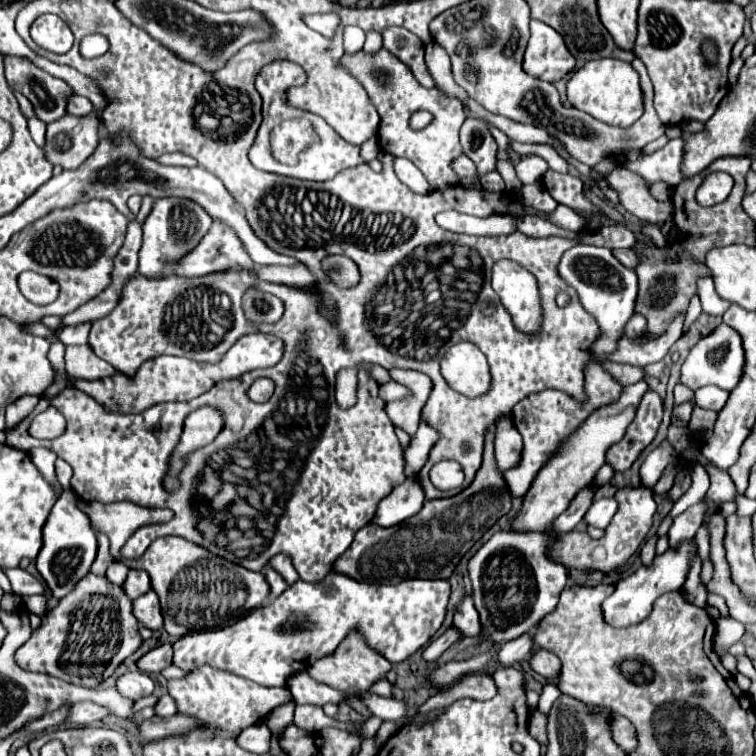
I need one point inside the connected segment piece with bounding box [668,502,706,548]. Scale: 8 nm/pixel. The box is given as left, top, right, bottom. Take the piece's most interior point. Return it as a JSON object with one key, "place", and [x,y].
{"place":[685,526]}

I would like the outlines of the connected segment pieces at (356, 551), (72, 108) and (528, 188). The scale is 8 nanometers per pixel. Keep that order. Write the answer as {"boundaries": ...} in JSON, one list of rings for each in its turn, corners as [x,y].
{"boundaries":[[[[494,426],[486,432],[484,462],[474,482],[460,494],[444,500],[426,500],[422,510],[406,522],[390,528],[366,524],[358,530],[350,550],[334,564],[336,572],[342,572],[354,580],[368,584],[398,584],[406,578],[444,578],[448,580],[460,558],[474,546],[476,540],[504,514],[510,512],[510,492],[496,468],[494,460]]],[[[72,94],[72,96],[68,98],[66,112],[68,112],[68,114],[74,114],[74,116],[86,116],[86,114],[92,112],[92,104],[90,104],[88,98],[78,96],[78,94]]],[[[542,184],[524,185],[519,192],[519,197],[526,207],[532,207],[542,214],[552,214],[558,206]]]]}

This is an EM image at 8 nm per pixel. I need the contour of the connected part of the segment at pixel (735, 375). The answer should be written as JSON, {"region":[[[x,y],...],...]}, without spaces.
{"region":[[[724,322],[706,338],[702,338],[694,348],[690,348],[684,364],[682,364],[682,378],[680,382],[688,386],[690,390],[714,384],[726,392],[734,390],[742,378],[742,366],[744,366],[744,350],[742,350],[742,338],[736,334],[734,328],[726,326]]]}

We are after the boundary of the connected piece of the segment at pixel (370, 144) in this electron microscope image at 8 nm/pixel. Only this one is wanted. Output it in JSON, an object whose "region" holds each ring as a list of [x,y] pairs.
{"region":[[[372,136],[368,142],[364,142],[362,146],[362,158],[366,160],[366,162],[372,162],[376,156],[378,156],[378,152],[380,152],[380,146],[378,146],[378,138],[376,136]]]}

